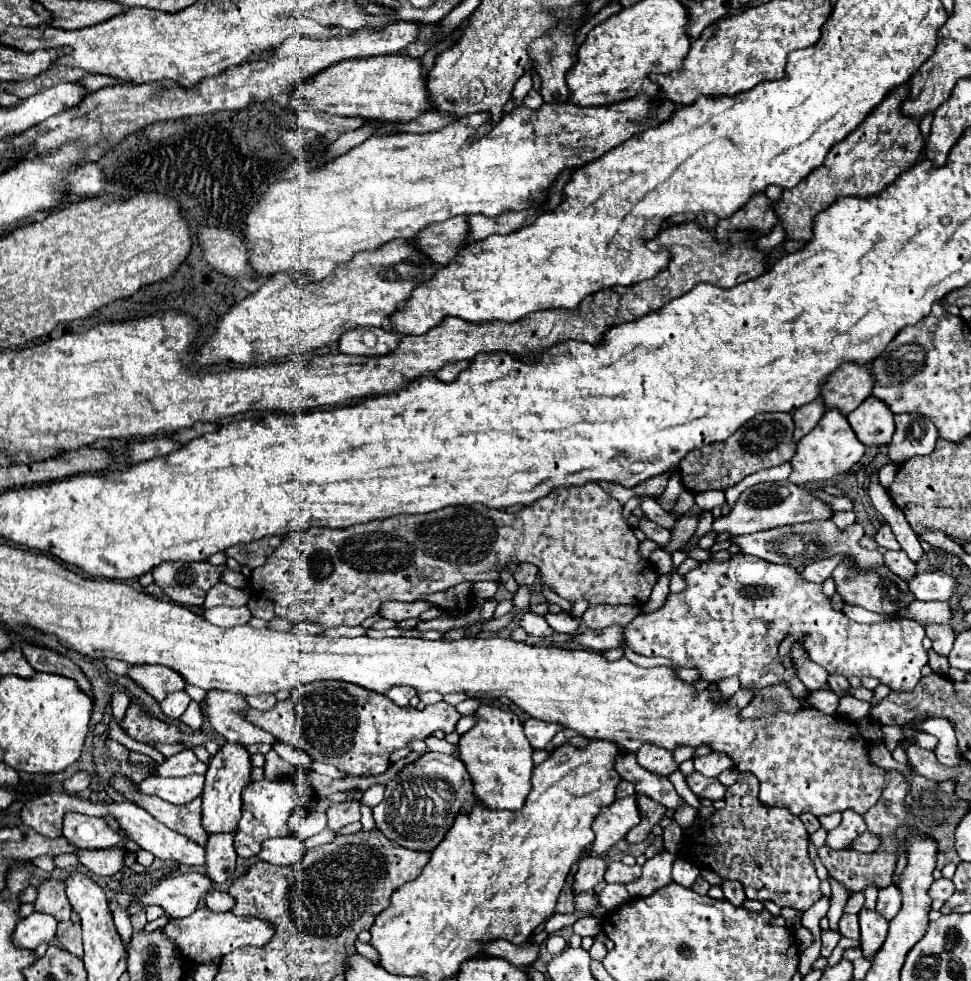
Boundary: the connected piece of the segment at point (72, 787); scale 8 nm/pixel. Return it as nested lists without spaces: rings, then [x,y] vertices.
[[[75,773],[71,779],[65,781],[63,789],[65,789],[65,793],[69,793],[69,795],[79,795],[79,793],[83,793],[85,789],[89,789],[89,785],[91,785],[91,777],[89,777],[87,773]]]

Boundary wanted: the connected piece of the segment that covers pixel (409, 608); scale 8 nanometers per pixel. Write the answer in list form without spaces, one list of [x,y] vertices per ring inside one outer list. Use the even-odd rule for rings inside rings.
[[[391,601],[387,605],[383,605],[383,611],[379,611],[385,619],[395,619],[395,621],[403,621],[409,617],[419,617],[421,613],[429,611],[431,607],[435,607],[429,601],[415,601],[415,603],[403,603],[403,601]]]

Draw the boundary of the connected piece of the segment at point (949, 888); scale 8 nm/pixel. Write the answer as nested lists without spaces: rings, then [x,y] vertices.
[[[939,879],[939,881],[933,881],[933,885],[929,887],[929,897],[931,899],[941,899],[941,901],[947,901],[949,899],[949,895],[953,893],[953,881],[949,881],[949,879]]]

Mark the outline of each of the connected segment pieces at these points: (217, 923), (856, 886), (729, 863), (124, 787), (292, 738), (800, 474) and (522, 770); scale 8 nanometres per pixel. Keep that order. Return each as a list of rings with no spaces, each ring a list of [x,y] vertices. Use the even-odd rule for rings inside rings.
[[[207,907],[197,909],[193,915],[185,919],[169,919],[165,925],[165,933],[169,939],[179,943],[183,947],[185,955],[195,961],[195,963],[209,963],[219,955],[227,955],[239,947],[265,947],[275,935],[275,925],[265,921],[265,919],[255,919],[255,917],[237,917],[231,911],[225,913],[215,913]]]
[[[823,845],[819,859],[827,867],[829,875],[839,879],[847,891],[865,891],[867,885],[887,887],[895,879],[897,857],[889,853],[859,853],[853,849],[831,849]]]
[[[739,773],[739,779],[735,785],[727,787],[727,795],[725,795],[725,809],[715,811],[705,823],[703,827],[695,833],[695,837],[687,835],[683,837],[683,857],[691,859],[697,865],[705,865],[711,867],[713,871],[717,871],[721,875],[721,879],[737,879],[743,883],[745,895],[747,899],[757,899],[757,901],[765,901],[771,899],[775,901],[779,907],[793,907],[799,911],[807,911],[813,903],[817,903],[821,899],[821,889],[819,889],[819,877],[815,873],[815,867],[809,859],[807,853],[807,839],[809,833],[803,825],[803,821],[793,815],[791,811],[783,809],[783,807],[767,807],[763,805],[757,797],[759,793],[759,785],[755,785],[755,775],[751,773]]]
[[[115,775],[111,785],[117,793],[139,803],[139,807],[145,807],[145,811],[149,811],[159,823],[167,825],[169,829],[173,829],[177,833],[183,833],[185,837],[199,843],[201,847],[207,847],[207,831],[203,829],[201,821],[197,821],[201,817],[201,799],[195,799],[187,805],[173,805],[159,797],[149,797],[149,795],[137,793],[135,785],[131,781],[123,779],[121,775]]]
[[[331,681],[331,683],[303,685],[303,687],[295,689],[289,699],[279,701],[271,711],[261,713],[261,711],[249,709],[247,719],[253,725],[269,731],[277,741],[289,743],[289,745],[309,753],[313,757],[313,761],[333,763],[337,769],[351,773],[351,775],[379,775],[389,769],[389,765],[391,765],[389,757],[393,751],[407,747],[413,741],[425,741],[437,729],[441,729],[443,733],[451,733],[459,719],[459,713],[455,711],[455,707],[447,705],[445,701],[427,705],[423,711],[409,707],[409,705],[399,707],[389,697],[379,695],[375,691],[367,691],[365,687],[343,683],[343,681]]]
[[[829,409],[829,411],[825,411],[825,415],[817,423],[817,427],[797,443],[795,459],[791,459],[793,473],[789,475],[789,481],[795,485],[805,485],[811,481],[831,479],[837,473],[849,471],[863,455],[865,455],[865,445],[859,443],[847,417],[837,409]]]
[[[481,703],[473,717],[475,725],[459,739],[461,761],[475,785],[473,793],[485,807],[517,811],[531,791],[533,773],[533,747],[523,733],[523,725],[513,711],[503,711],[489,703]]]

